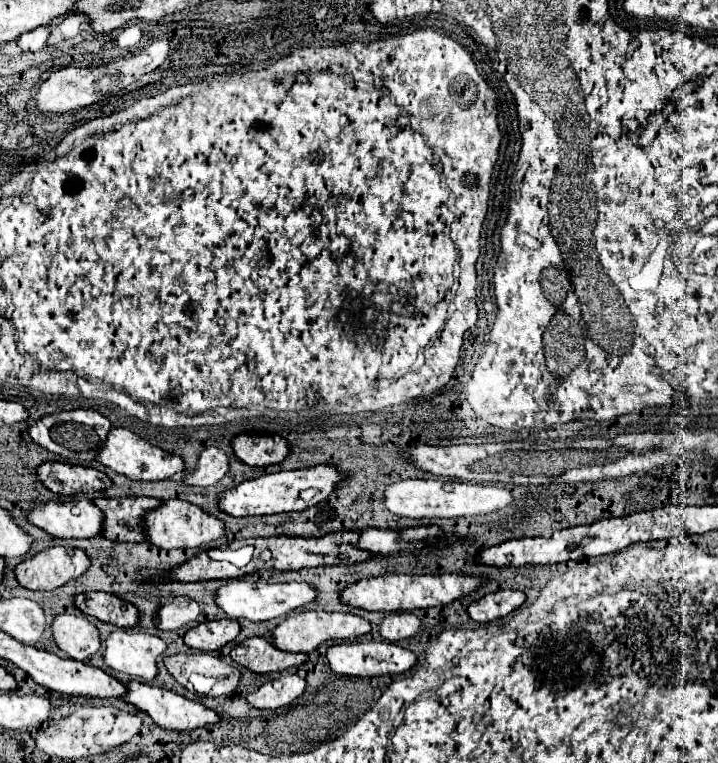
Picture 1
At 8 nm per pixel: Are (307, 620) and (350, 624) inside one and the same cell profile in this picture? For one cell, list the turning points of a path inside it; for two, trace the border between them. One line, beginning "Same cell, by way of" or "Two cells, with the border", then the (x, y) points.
Same cell, by way of (330, 626)

